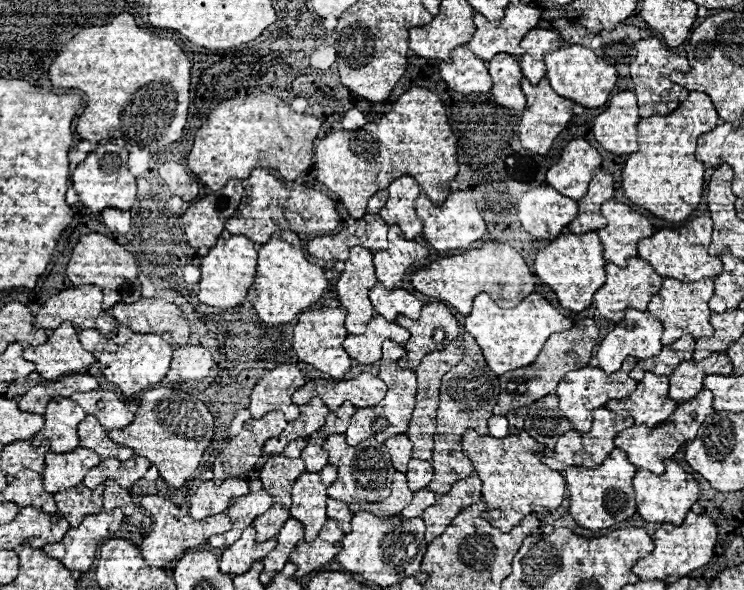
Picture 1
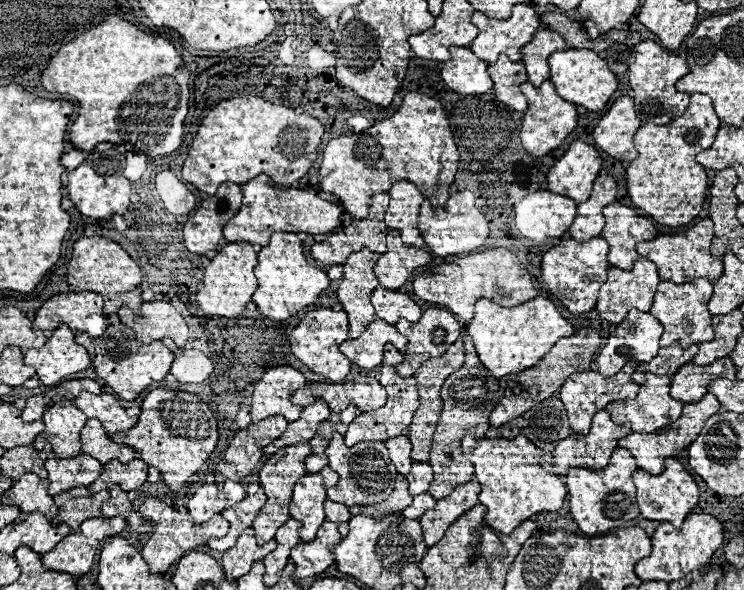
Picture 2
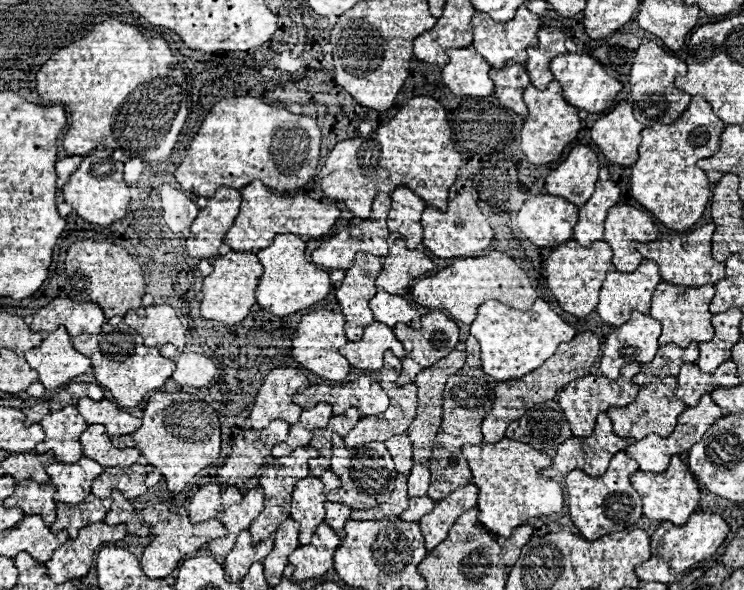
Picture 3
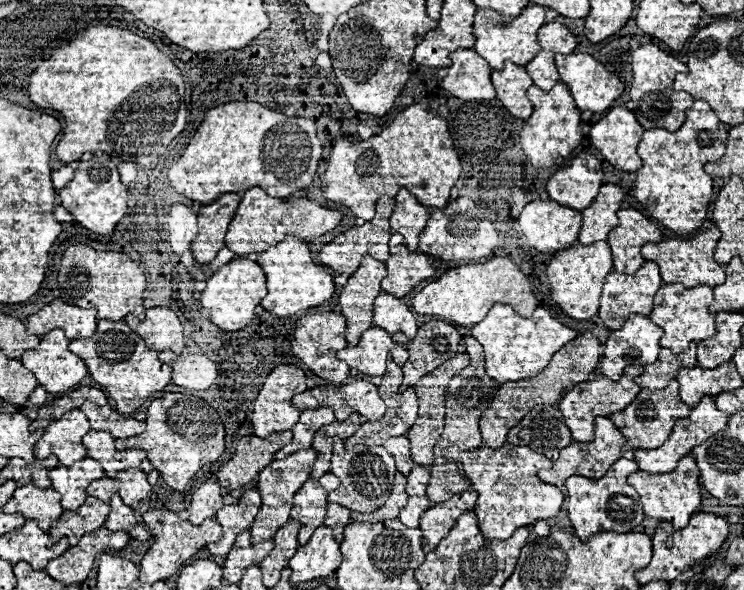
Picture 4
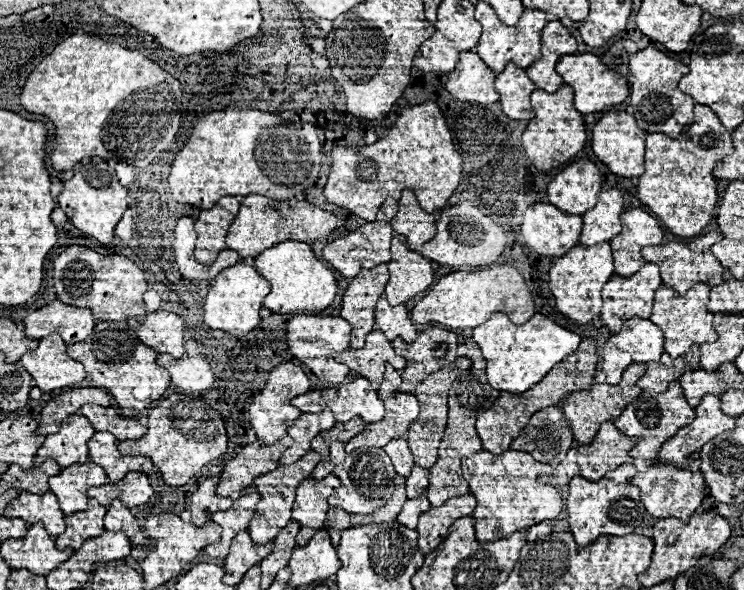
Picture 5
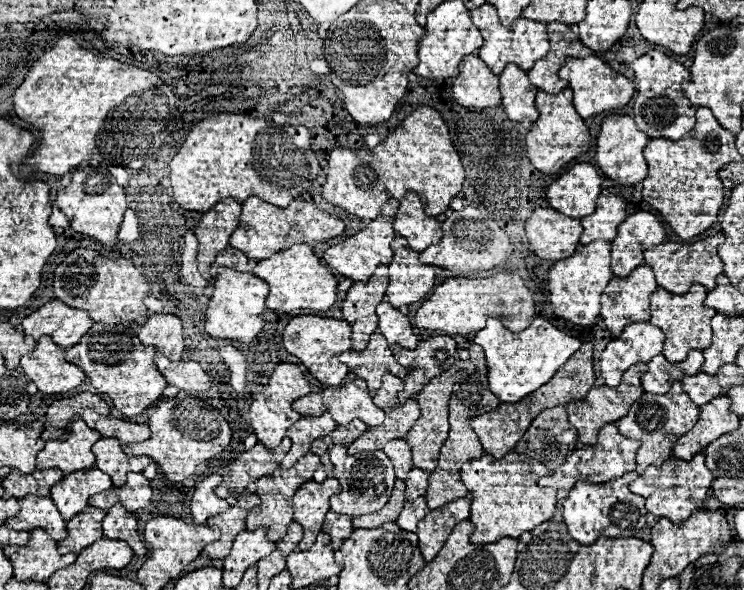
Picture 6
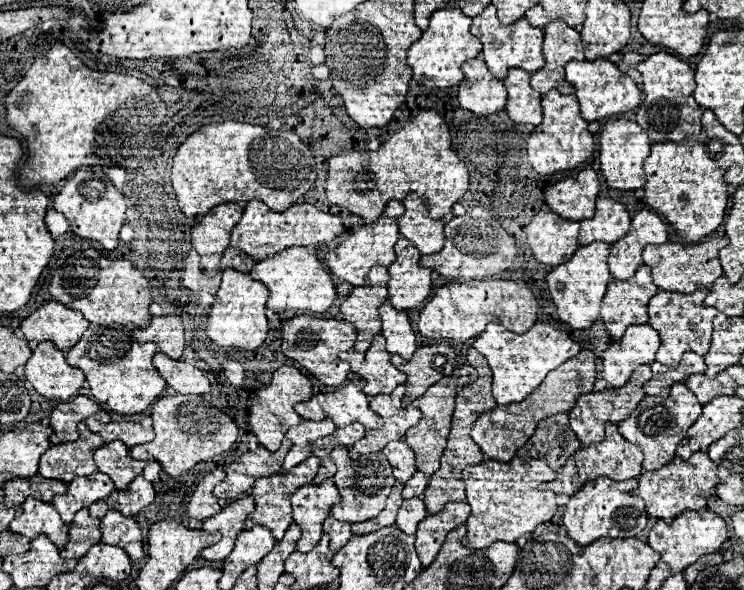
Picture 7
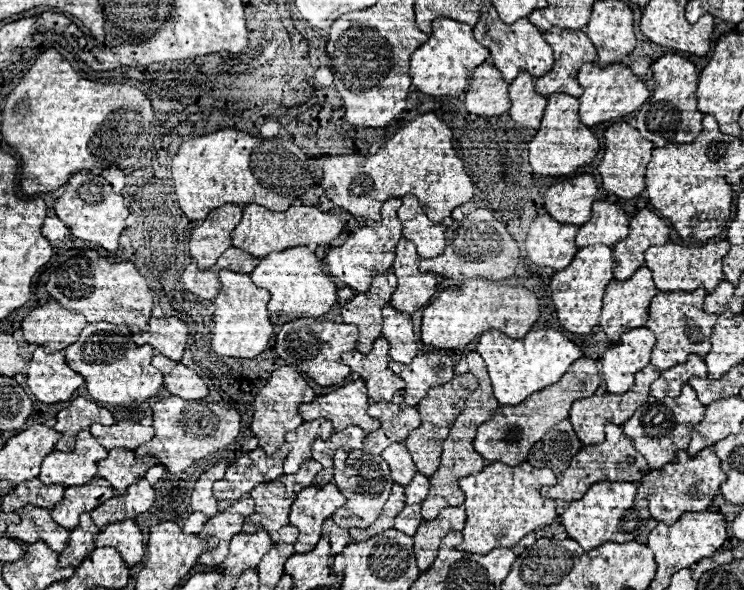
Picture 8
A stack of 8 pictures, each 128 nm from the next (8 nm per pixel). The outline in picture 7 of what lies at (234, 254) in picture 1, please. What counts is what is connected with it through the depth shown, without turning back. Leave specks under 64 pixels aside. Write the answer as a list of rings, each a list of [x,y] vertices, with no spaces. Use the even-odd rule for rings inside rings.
[[[236,270],[222,272],[222,284],[216,292],[216,300],[210,308],[208,316],[208,338],[224,348],[240,348],[240,350],[256,350],[264,344],[268,334],[268,320],[266,320],[266,300],[268,288],[250,278],[250,274],[242,274]]]

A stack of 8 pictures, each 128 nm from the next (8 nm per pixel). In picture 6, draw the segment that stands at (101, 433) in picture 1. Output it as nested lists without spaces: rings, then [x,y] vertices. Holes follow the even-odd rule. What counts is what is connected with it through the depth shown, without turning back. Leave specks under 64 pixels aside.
[[[100,438],[92,452],[96,454],[96,468],[106,472],[108,476],[112,476],[112,482],[116,488],[120,488],[120,484],[124,484],[124,476],[128,472],[142,472],[152,460],[148,460],[148,456],[144,458],[132,458],[126,456],[122,452],[122,446],[118,440],[112,438]]]

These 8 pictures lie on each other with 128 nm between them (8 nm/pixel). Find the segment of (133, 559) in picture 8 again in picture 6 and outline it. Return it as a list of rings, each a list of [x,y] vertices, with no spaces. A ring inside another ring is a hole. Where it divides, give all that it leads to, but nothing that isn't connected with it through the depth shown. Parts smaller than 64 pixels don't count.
[[[114,504],[104,522],[104,536],[110,538],[110,540],[124,540],[130,544],[130,548],[134,550],[136,556],[144,556],[148,552],[148,548],[144,546],[144,540],[140,538],[140,532],[138,532],[138,522],[134,518],[134,514],[126,512],[120,504]]]

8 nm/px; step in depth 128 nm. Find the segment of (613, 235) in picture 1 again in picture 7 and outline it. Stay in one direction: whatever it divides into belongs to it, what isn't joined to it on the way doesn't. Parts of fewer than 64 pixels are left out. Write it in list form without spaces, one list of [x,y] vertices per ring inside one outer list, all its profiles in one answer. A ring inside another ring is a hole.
[[[648,210],[636,212],[630,224],[630,232],[612,244],[612,252],[608,258],[608,266],[614,278],[628,280],[632,274],[644,264],[642,250],[648,244],[664,244],[668,242],[668,230],[664,220]]]

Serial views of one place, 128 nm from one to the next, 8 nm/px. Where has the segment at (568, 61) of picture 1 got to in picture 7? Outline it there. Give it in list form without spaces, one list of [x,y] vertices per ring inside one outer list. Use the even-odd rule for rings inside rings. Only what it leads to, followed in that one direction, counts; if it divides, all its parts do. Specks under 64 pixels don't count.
[[[572,60],[572,64],[566,66],[566,80],[576,88],[576,96],[580,102],[580,114],[588,122],[614,116],[614,114],[624,114],[636,108],[642,100],[640,86],[630,76],[626,76],[622,70],[618,70],[618,66],[610,60],[594,60],[594,62]]]

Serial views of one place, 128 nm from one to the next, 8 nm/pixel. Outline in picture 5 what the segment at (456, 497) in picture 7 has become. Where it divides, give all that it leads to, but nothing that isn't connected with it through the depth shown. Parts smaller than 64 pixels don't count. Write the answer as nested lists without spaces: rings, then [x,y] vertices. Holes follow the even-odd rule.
[[[438,458],[438,462],[430,468],[430,486],[426,488],[426,496],[432,506],[440,506],[450,498],[466,496],[468,482],[462,478],[460,470],[462,458]]]

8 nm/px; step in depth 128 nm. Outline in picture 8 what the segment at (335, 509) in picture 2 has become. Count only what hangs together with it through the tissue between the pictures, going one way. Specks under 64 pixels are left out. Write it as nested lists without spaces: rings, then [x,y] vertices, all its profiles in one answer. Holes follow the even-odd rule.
[[[326,520],[326,522],[324,522],[322,534],[330,540],[330,546],[332,546],[332,552],[334,552],[334,554],[340,554],[348,544],[352,544],[352,538],[350,538],[348,530],[332,524],[332,520]]]

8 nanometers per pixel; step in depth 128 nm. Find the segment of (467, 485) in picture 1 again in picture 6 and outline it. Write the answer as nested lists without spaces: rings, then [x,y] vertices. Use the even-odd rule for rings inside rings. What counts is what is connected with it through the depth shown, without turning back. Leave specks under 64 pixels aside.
[[[458,498],[452,500],[448,504],[444,504],[442,508],[430,510],[420,522],[418,522],[418,538],[420,538],[420,550],[426,562],[430,562],[432,558],[436,558],[436,554],[440,552],[440,548],[444,546],[444,542],[448,540],[452,528],[462,522],[468,520],[470,516],[470,500],[468,498]]]

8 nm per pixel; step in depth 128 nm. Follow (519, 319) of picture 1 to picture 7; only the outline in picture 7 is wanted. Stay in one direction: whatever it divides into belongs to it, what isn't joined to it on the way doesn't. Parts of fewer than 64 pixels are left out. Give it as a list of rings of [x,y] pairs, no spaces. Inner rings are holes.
[[[490,322],[472,346],[488,360],[492,368],[492,394],[500,406],[524,400],[544,382],[550,370],[558,368],[580,352],[578,342],[574,342],[568,334],[542,322],[536,322],[526,334],[512,334],[504,326]]]

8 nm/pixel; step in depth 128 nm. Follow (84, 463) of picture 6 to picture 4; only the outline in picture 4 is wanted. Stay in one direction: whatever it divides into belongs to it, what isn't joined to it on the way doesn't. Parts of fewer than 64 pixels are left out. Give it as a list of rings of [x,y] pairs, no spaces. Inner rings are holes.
[[[80,410],[66,412],[60,420],[52,422],[44,430],[44,436],[38,440],[34,448],[34,456],[36,460],[44,460],[50,454],[54,454],[60,460],[60,466],[70,466],[86,458],[82,438],[88,432],[90,432],[88,418]]]

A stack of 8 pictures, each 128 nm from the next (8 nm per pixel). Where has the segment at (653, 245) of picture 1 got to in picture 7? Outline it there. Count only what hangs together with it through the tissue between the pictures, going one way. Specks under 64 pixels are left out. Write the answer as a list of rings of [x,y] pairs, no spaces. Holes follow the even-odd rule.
[[[712,238],[710,242],[692,244],[688,248],[682,244],[660,244],[660,246],[646,246],[642,256],[644,256],[644,264],[652,268],[652,278],[658,288],[680,292],[680,294],[690,294],[696,290],[698,284],[712,288],[714,280],[722,276],[718,252],[724,246],[728,246],[728,238]]]

